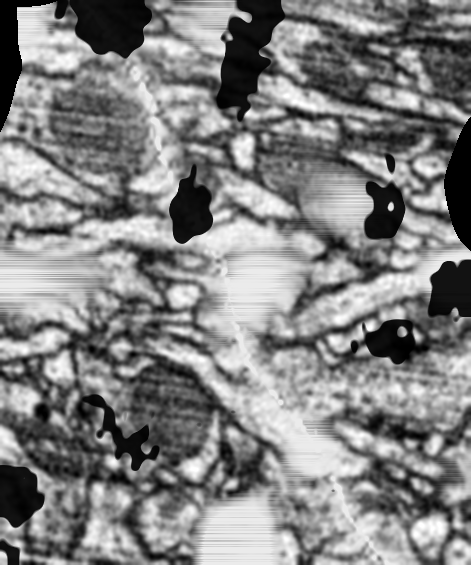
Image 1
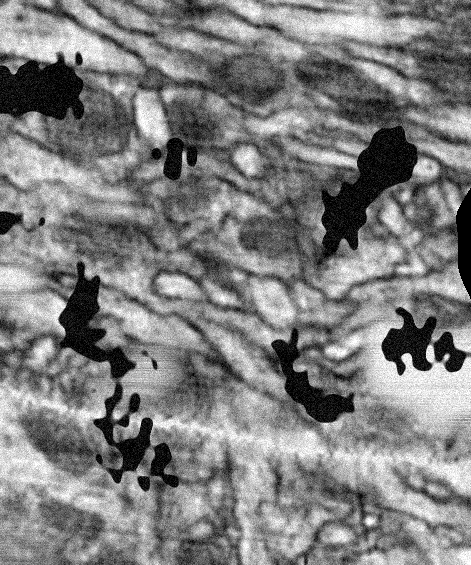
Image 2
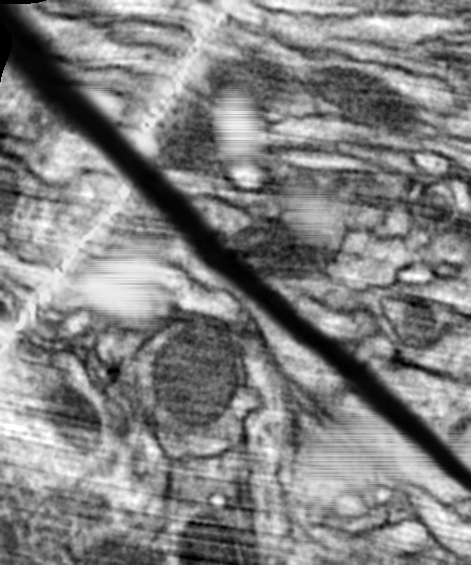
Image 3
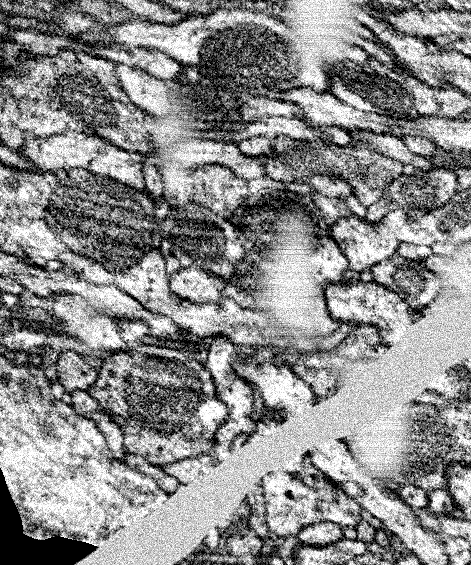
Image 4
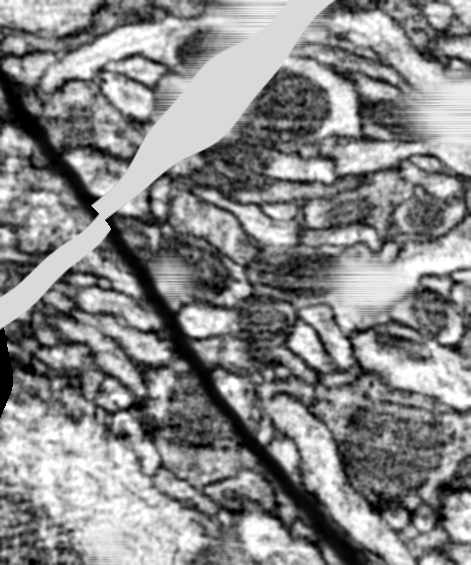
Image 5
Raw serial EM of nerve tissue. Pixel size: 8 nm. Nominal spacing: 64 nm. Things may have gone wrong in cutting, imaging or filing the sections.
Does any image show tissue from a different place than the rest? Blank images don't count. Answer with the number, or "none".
none

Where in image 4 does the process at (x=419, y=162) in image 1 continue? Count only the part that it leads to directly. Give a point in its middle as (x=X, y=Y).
(x=422, y=148)

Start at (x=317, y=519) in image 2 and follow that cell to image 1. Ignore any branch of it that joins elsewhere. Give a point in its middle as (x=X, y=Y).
(x=284, y=547)

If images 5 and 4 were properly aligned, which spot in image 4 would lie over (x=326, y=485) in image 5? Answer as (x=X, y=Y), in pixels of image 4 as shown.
(x=340, y=466)

